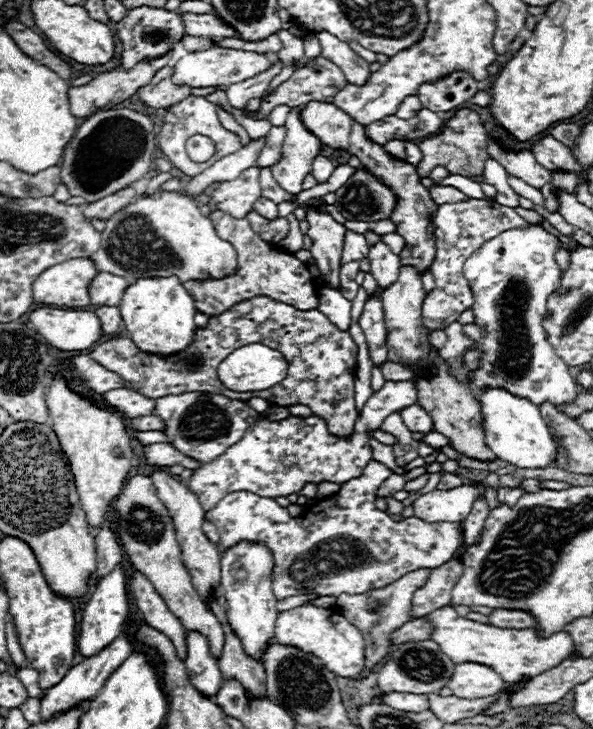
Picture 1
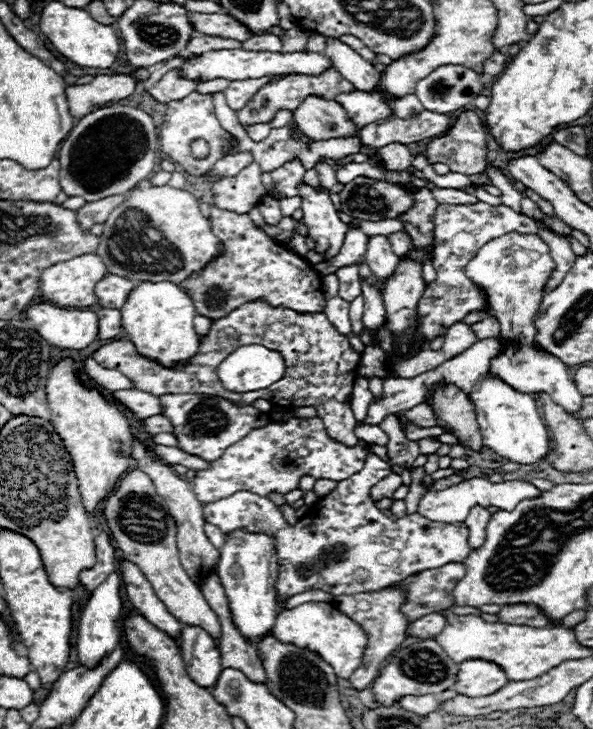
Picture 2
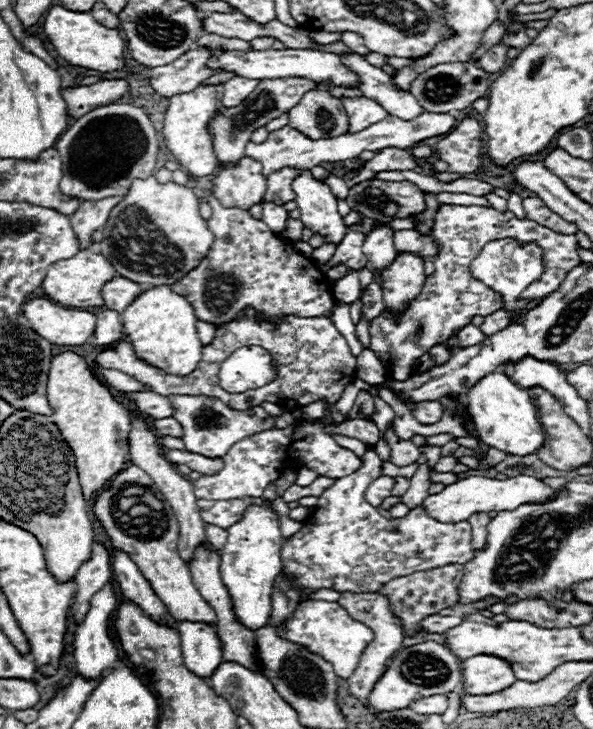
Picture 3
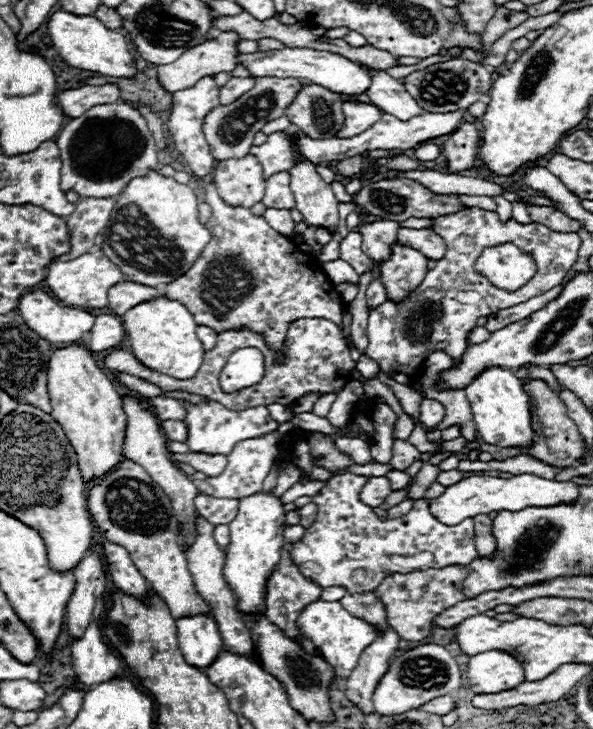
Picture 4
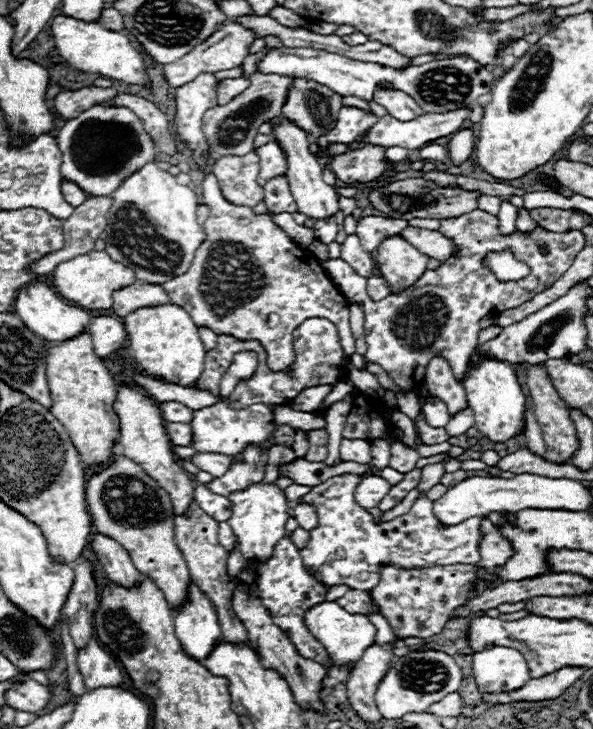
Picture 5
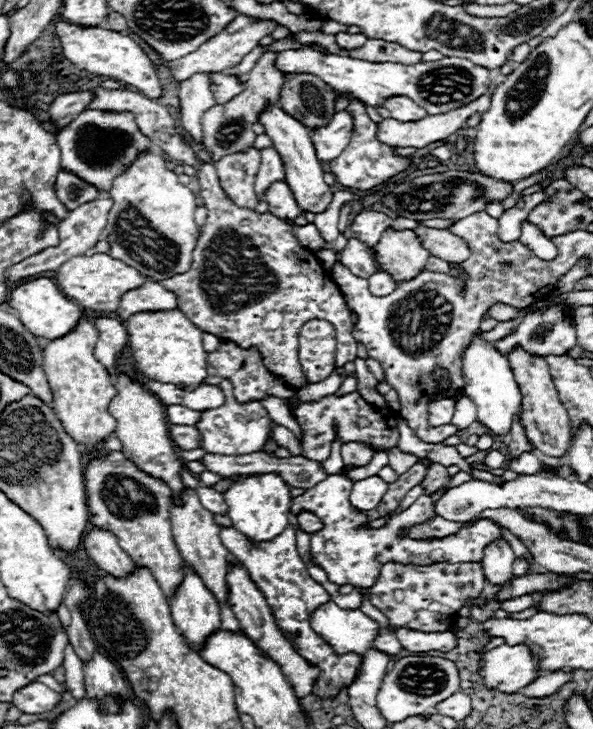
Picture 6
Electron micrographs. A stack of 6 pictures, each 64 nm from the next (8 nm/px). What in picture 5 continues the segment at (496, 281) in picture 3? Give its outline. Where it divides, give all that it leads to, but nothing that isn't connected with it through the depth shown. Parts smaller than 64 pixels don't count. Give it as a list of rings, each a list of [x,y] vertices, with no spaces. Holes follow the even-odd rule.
[[[502,250],[502,252],[492,252],[486,260],[486,266],[490,268],[490,272],[494,272],[494,276],[500,282],[508,282],[508,280],[522,280],[524,276],[530,274],[530,266],[516,260],[512,250]]]

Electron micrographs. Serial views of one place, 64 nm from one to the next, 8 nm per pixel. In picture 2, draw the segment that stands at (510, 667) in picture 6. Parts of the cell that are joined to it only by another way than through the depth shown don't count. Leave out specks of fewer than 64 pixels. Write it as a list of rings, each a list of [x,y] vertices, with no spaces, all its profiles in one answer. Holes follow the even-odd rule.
[[[466,660],[460,664],[460,676],[456,676],[454,690],[464,696],[488,696],[506,684],[506,674],[494,662]]]

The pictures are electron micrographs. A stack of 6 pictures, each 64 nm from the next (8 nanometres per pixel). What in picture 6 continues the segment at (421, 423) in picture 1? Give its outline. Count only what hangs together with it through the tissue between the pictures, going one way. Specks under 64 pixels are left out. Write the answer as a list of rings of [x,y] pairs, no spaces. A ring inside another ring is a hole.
[[[450,398],[432,400],[432,404],[428,404],[428,422],[430,422],[430,426],[450,424],[452,414],[454,414],[454,408],[456,408],[456,404]]]

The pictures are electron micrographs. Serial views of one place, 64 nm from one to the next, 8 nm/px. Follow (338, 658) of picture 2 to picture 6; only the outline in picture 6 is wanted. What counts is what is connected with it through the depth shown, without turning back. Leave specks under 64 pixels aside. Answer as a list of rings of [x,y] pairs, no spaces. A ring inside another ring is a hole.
[[[332,600],[316,608],[310,616],[312,630],[328,640],[338,656],[356,652],[364,654],[372,648],[372,640],[378,636],[378,624],[360,610],[344,610]]]

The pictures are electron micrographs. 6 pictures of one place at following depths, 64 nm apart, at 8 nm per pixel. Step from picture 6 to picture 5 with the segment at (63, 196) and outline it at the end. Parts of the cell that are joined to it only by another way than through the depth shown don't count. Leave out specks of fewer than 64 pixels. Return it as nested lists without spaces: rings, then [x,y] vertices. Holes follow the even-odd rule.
[[[62,180],[62,194],[64,194],[64,200],[68,200],[68,204],[72,206],[80,206],[88,198],[74,182],[66,182],[66,180]]]

